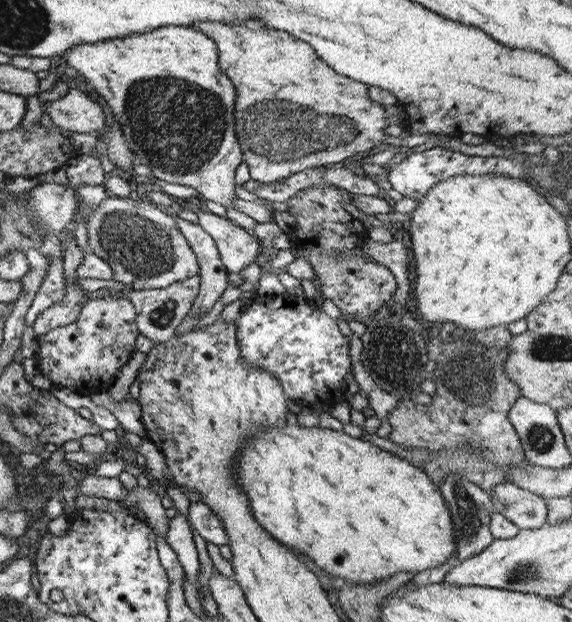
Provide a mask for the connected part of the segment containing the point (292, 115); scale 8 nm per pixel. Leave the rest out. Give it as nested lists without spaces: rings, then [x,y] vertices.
[[[250,19],[242,25],[200,21],[198,25],[192,23],[190,28],[216,42],[220,68],[236,86],[234,129],[254,181],[272,183],[306,168],[341,163],[346,158],[384,144],[389,125],[384,106],[370,98],[366,84],[335,73],[305,41],[286,31],[268,29],[260,19]]]

